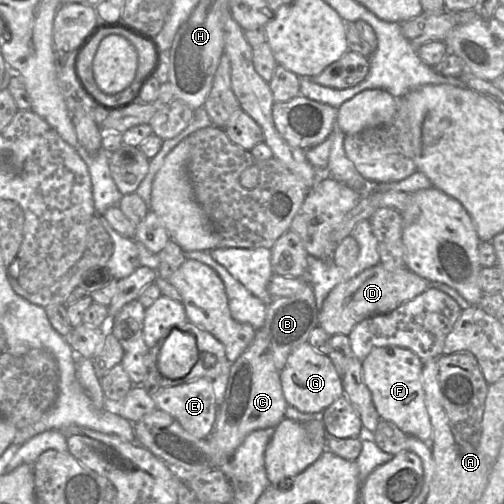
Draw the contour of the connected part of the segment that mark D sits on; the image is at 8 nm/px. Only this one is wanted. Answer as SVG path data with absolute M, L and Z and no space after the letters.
M379 263L338 284L329 292L318 312L317 327L321 327L330 336L336 334L348 336L362 320L376 314L390 313L425 290L433 288L434 284L407 267L389 271Z

